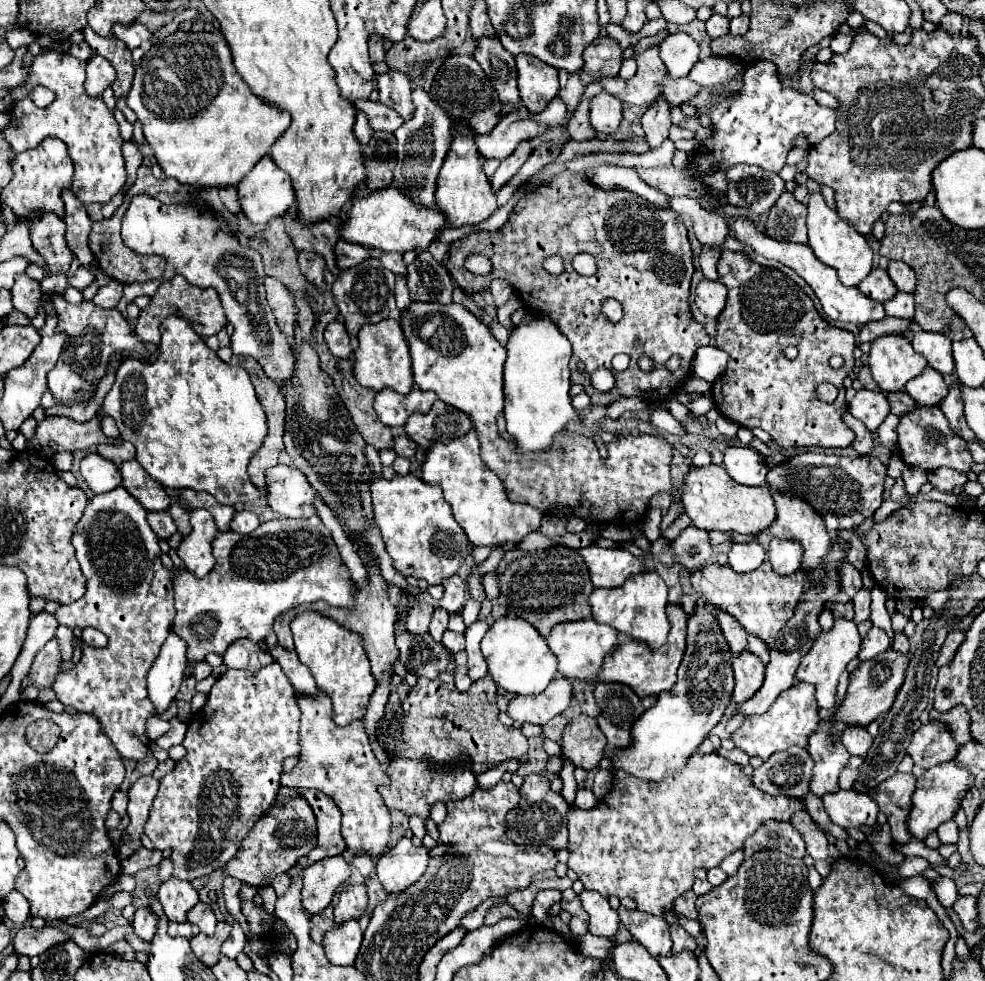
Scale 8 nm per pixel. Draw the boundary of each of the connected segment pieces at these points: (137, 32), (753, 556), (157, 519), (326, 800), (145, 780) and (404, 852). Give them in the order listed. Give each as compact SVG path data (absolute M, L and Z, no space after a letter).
M132 22L132 24L128 24L128 26L114 24L112 34L114 34L116 38L120 38L130 50L134 50L136 46L140 46L144 40L150 40L150 38L152 38L150 30L148 30L144 24L140 24L140 22Z
M754 540L748 544L732 544L728 552L728 562L734 572L750 572L764 562L764 556L764 548Z
M168 510L148 512L148 522L150 522L152 530L158 534L158 538L170 538L176 532L176 524Z
M286 786L280 788L280 792L276 796L276 804L272 804L272 808L280 806L280 804L284 804L284 800L290 800L296 796L308 800L308 804L314 810L316 820L318 820L318 844L306 856L306 862L300 860L300 864L310 866L312 862L318 862L322 858L342 854L346 850L346 844L344 844L344 838L340 834L340 820L342 820L340 808L336 808L336 804L332 804L330 796L326 796L324 792L298 790L298 788L286 788Z
M142 776L130 786L130 790L128 790L128 798L130 798L130 804L128 804L128 816L130 816L128 838L130 838L130 842L124 846L118 846L120 860L132 856L140 848L140 834L144 830L148 810L152 806L156 792L158 792L158 780L152 776Z
M400 838L398 844L376 862L376 874L384 890L394 894L414 884L430 862L426 846L414 846L410 838Z

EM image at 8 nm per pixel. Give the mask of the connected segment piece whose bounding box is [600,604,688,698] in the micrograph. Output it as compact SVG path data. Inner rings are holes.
M668 604L666 606L668 612L668 620L670 620L670 634L668 634L668 642L660 648L660 650L652 650L648 648L648 644L644 642L636 642L630 638L620 638L618 646L614 648L614 652L610 656L606 656L604 660L604 672L600 676L602 682L622 682L628 684L640 698L650 696L650 694L660 694L664 690L670 690L676 682L676 670L682 662L684 656L684 648L686 648L686 624L688 624L688 616L684 614L680 604Z

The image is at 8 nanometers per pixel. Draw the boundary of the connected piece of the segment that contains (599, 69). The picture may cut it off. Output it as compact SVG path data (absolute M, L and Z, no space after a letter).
M598 36L586 50L584 50L584 68L582 68L582 82L590 84L604 76L616 76L622 64L622 48L618 40L610 36Z

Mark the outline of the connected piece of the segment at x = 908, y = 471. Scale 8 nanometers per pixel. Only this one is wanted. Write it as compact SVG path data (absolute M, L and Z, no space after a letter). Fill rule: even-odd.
M906 465L902 472L902 479L906 480L906 491L911 495L916 495L923 484L928 482L927 472L920 468Z

